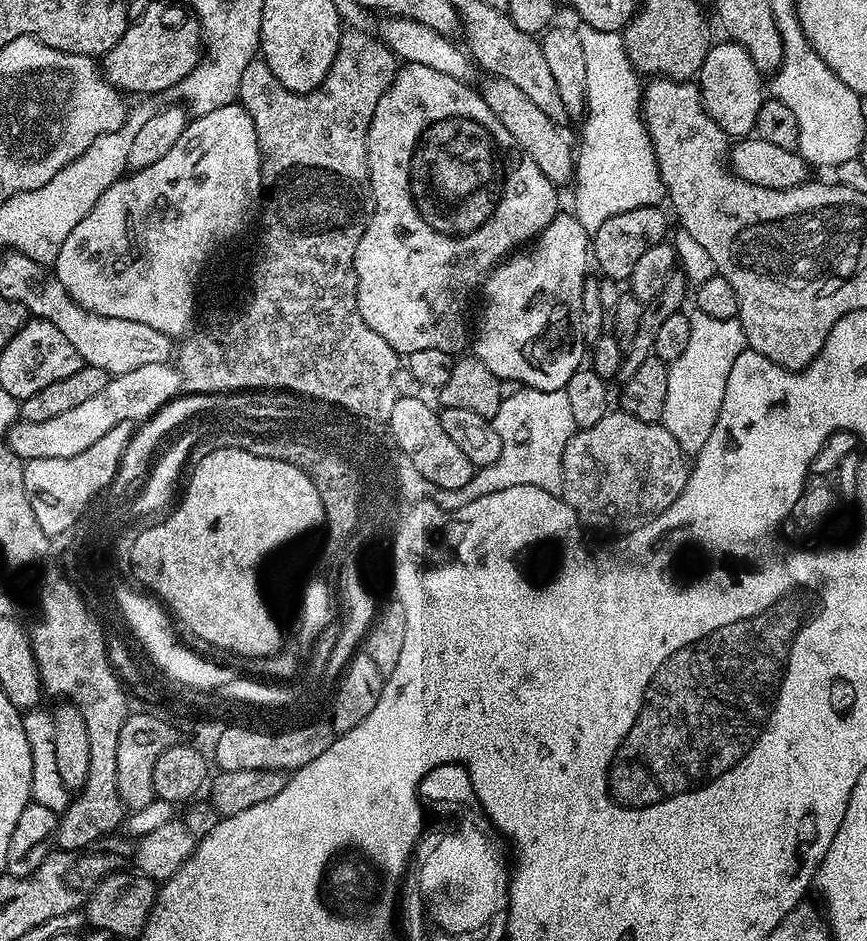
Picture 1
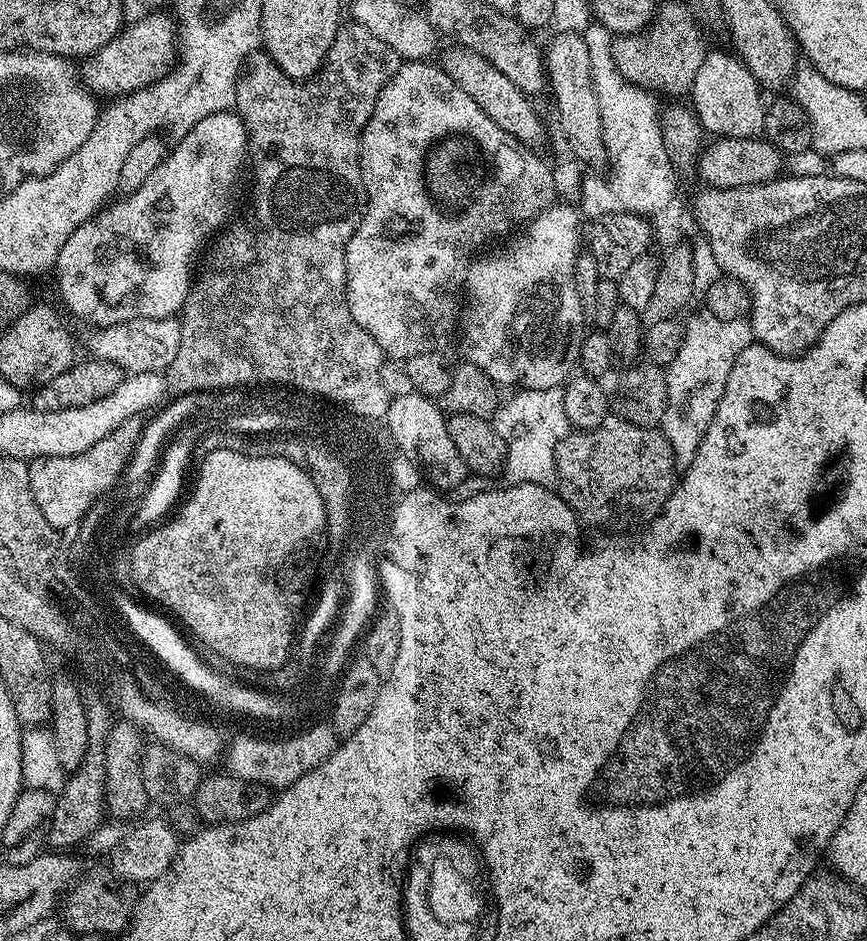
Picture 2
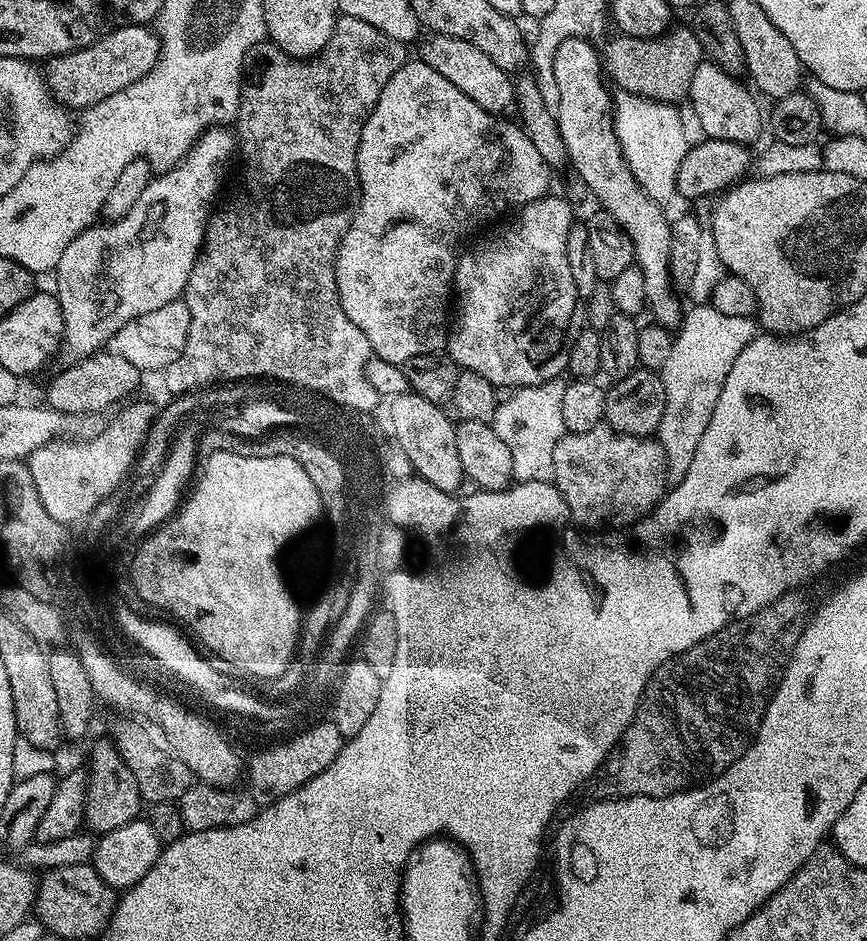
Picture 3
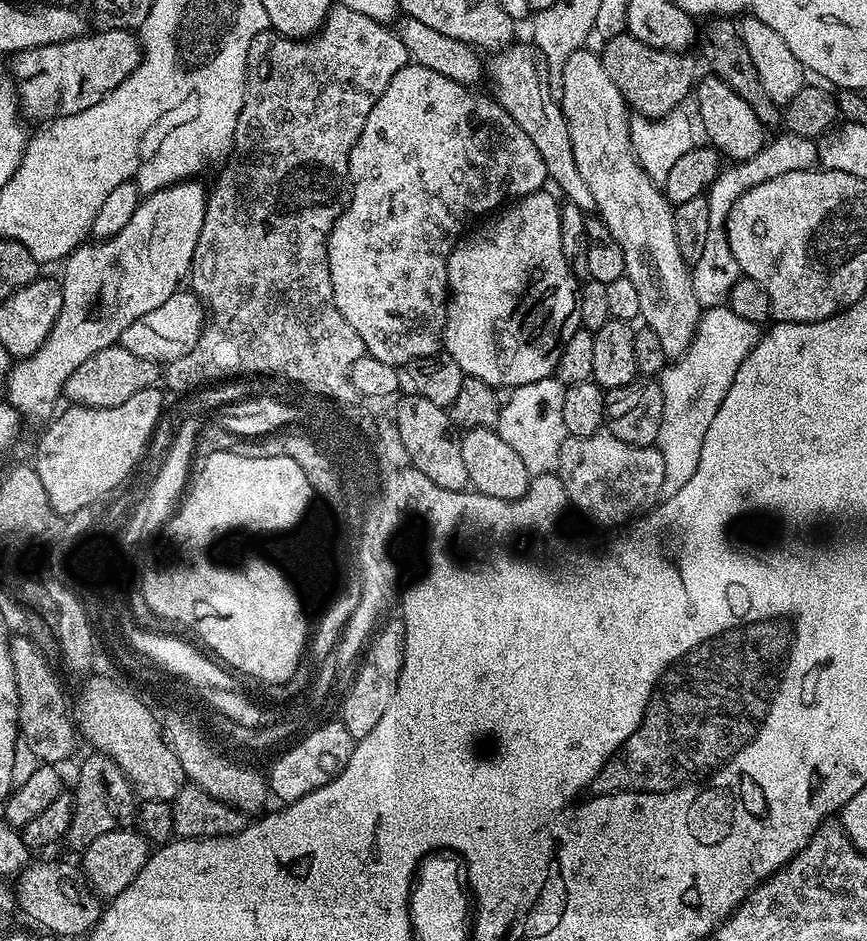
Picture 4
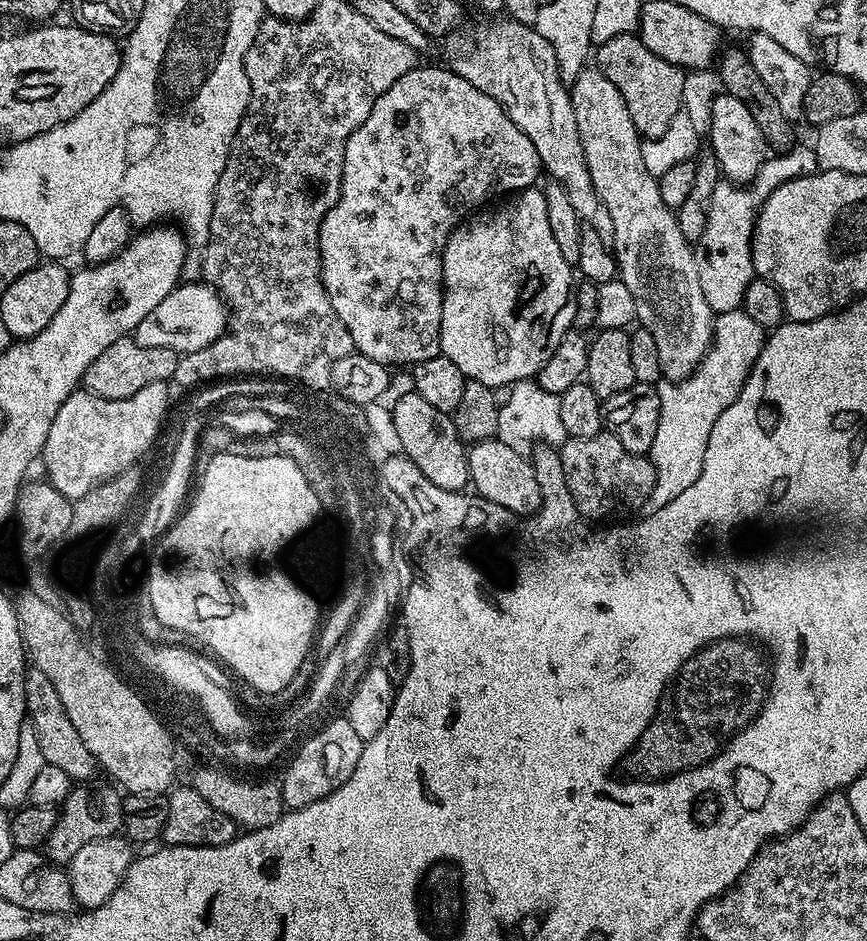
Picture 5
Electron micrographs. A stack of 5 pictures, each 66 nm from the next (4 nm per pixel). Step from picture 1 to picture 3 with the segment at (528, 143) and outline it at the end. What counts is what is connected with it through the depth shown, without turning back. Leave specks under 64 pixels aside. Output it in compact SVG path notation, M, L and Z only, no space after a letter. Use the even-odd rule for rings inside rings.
M429 35L428 40L423 44L419 55L424 64L436 70L438 74L449 79L466 98L478 102L482 110L493 114L504 114L516 102L516 85L513 77L498 67L497 63L484 50L481 50L472 42L462 38L454 38L452 35Z

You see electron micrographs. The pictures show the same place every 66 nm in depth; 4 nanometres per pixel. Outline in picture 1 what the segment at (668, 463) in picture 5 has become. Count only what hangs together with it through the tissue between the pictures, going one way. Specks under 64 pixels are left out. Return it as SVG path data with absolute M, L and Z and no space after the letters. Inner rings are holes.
M693 311L688 321L690 342L684 353L668 365L666 406L662 406L659 423L674 434L685 454L695 454L706 446L706 438L710 438L714 422L718 422L722 398L726 398L726 378L730 378L730 366L734 366L734 358L746 350L746 345L739 319L710 318L710 314Z

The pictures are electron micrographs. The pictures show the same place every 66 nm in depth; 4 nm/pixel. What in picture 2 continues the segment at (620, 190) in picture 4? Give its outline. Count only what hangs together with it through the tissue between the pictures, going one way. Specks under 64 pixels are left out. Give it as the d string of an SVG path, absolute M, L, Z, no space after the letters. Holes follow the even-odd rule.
M556 32L544 52L546 84L552 88L552 96L556 99L556 112L560 115L560 128L572 147L572 152L580 160L588 164L603 165L606 160L604 147L604 131L602 130L602 114L598 106L598 98L594 94L594 82L591 80L590 55L579 32Z

